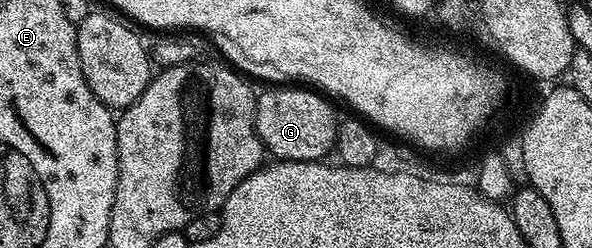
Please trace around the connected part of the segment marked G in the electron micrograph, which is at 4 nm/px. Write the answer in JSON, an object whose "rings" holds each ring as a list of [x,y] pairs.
{"rings":[[[303,85],[268,87],[271,87],[268,91],[260,90],[255,100],[255,128],[266,154],[275,155],[271,157],[279,161],[326,160],[332,154],[340,125],[340,120],[335,119],[334,109],[326,103],[328,100],[318,90],[308,89]]]}

